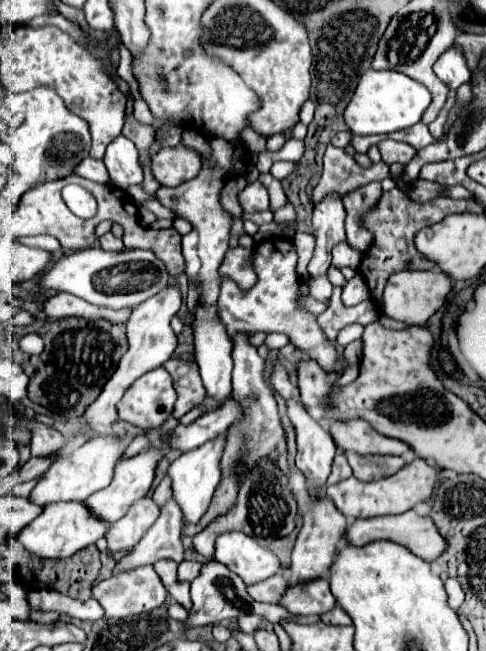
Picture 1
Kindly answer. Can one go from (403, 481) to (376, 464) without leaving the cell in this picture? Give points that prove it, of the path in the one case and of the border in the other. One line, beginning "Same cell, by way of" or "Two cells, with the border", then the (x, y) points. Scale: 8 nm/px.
Two cells, with the border (352, 476), (364, 482), (383, 480), (403, 469), (408, 464), (409, 459)

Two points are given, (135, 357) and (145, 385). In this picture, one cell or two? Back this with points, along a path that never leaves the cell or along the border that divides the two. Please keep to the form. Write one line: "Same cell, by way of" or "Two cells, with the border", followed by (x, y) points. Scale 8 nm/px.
Two cells, with the border (119, 421), (116, 406), (123, 398), (125, 391), (147, 371), (163, 366)

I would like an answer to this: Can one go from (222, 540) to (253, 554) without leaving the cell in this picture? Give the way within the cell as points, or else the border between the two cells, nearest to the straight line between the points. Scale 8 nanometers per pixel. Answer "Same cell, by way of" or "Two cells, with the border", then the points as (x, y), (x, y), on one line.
Same cell, by way of (238, 546)

